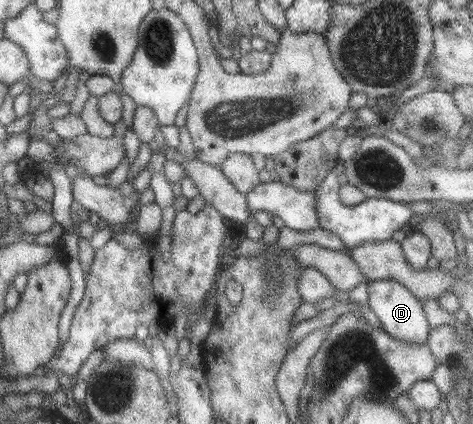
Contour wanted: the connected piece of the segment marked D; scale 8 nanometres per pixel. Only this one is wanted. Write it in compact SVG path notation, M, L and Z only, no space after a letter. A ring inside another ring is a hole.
M375 280L368 283L368 298L368 307L378 319L381 329L390 337L401 343L417 344L417 347L427 344L431 328L423 310L423 302L409 288L391 280Z

